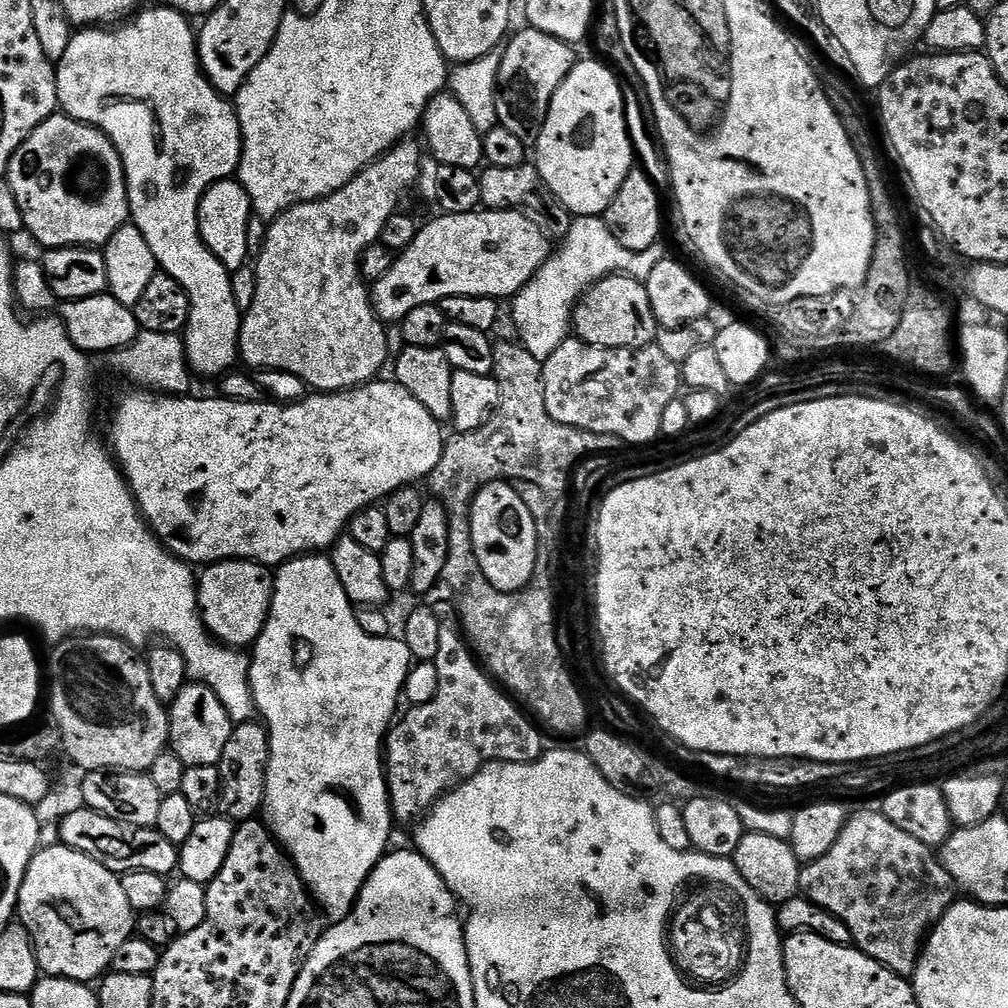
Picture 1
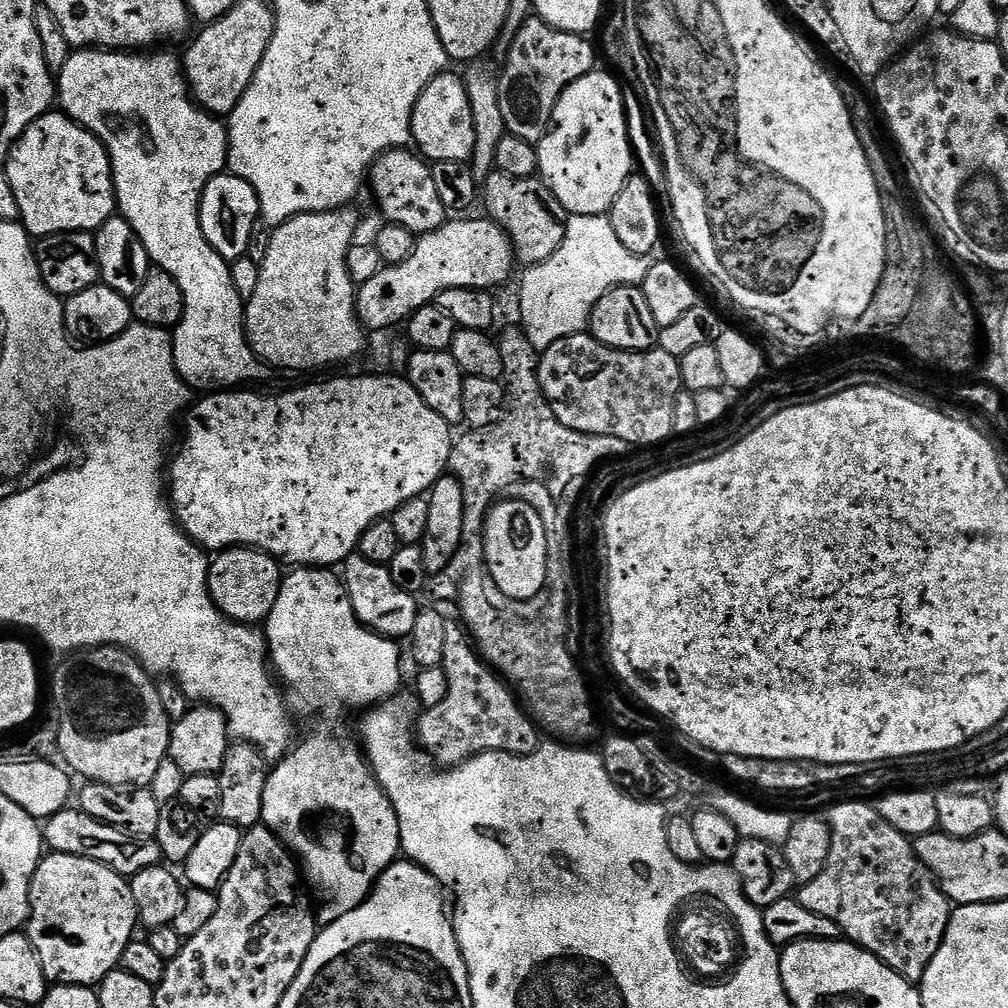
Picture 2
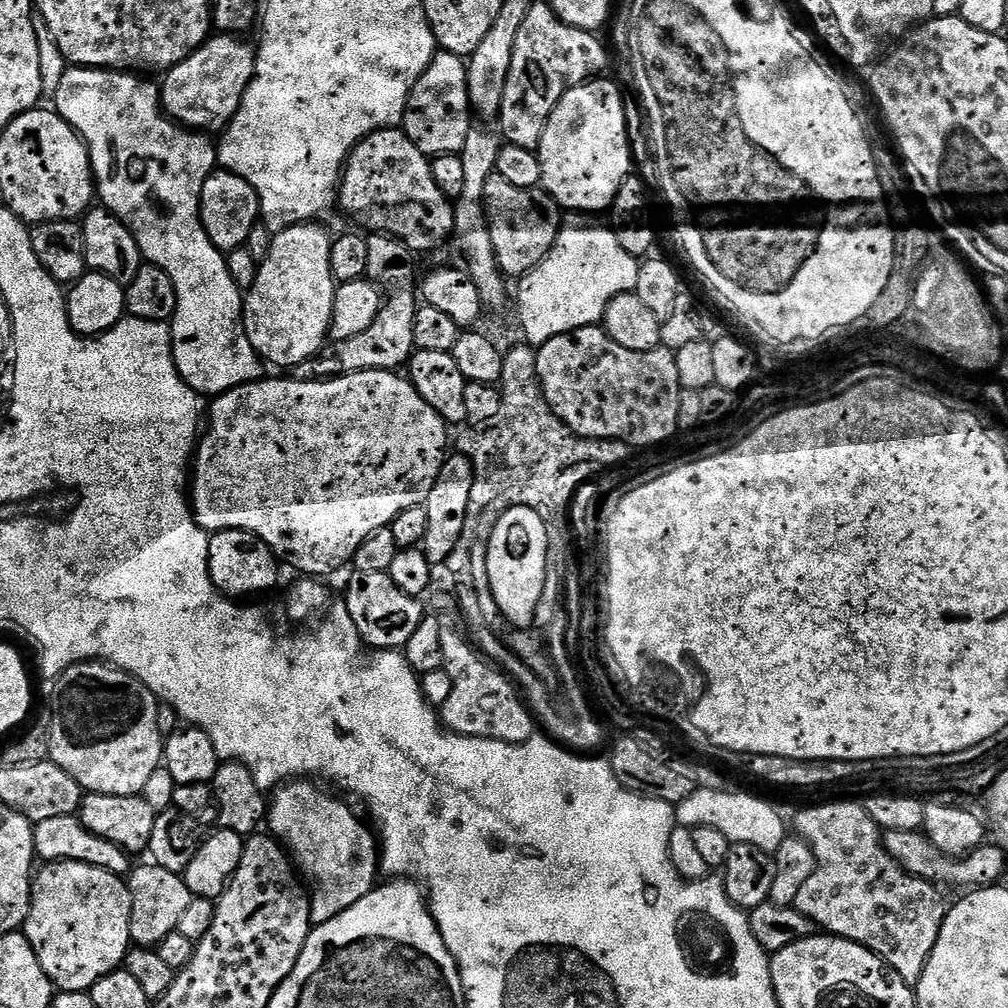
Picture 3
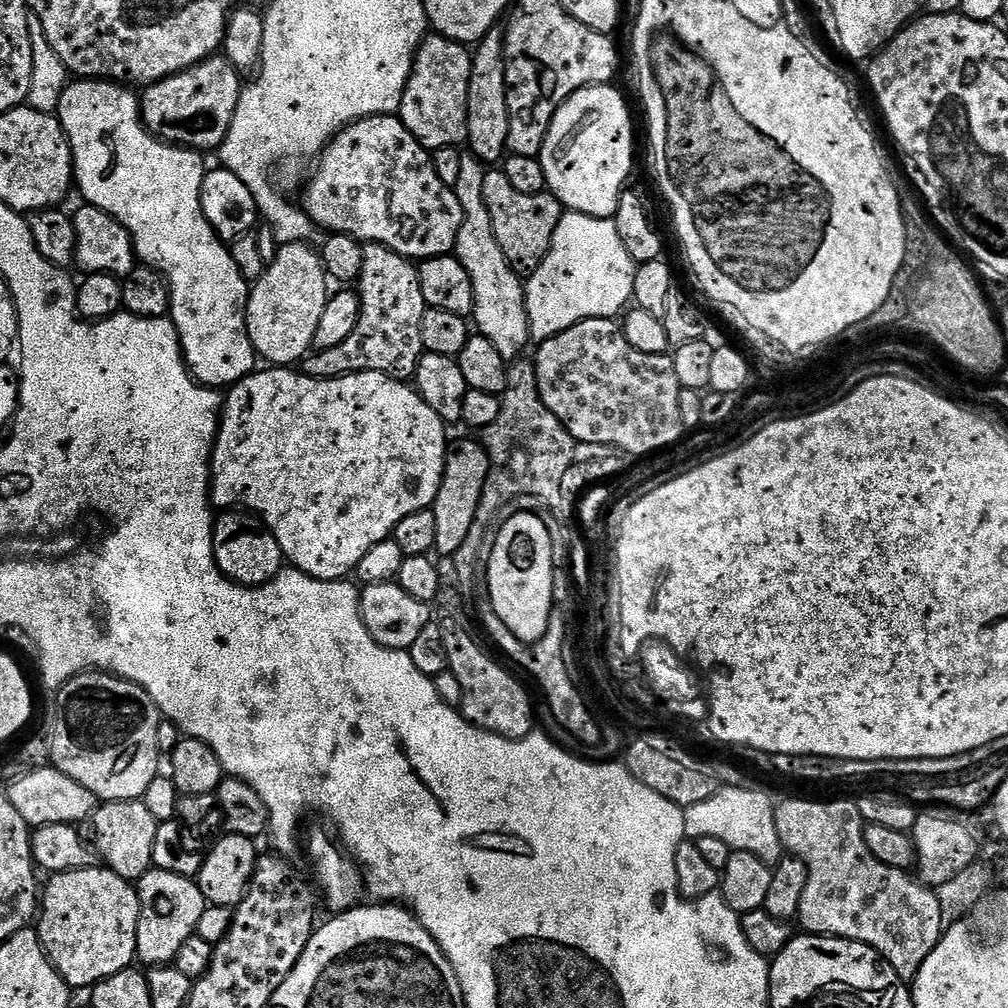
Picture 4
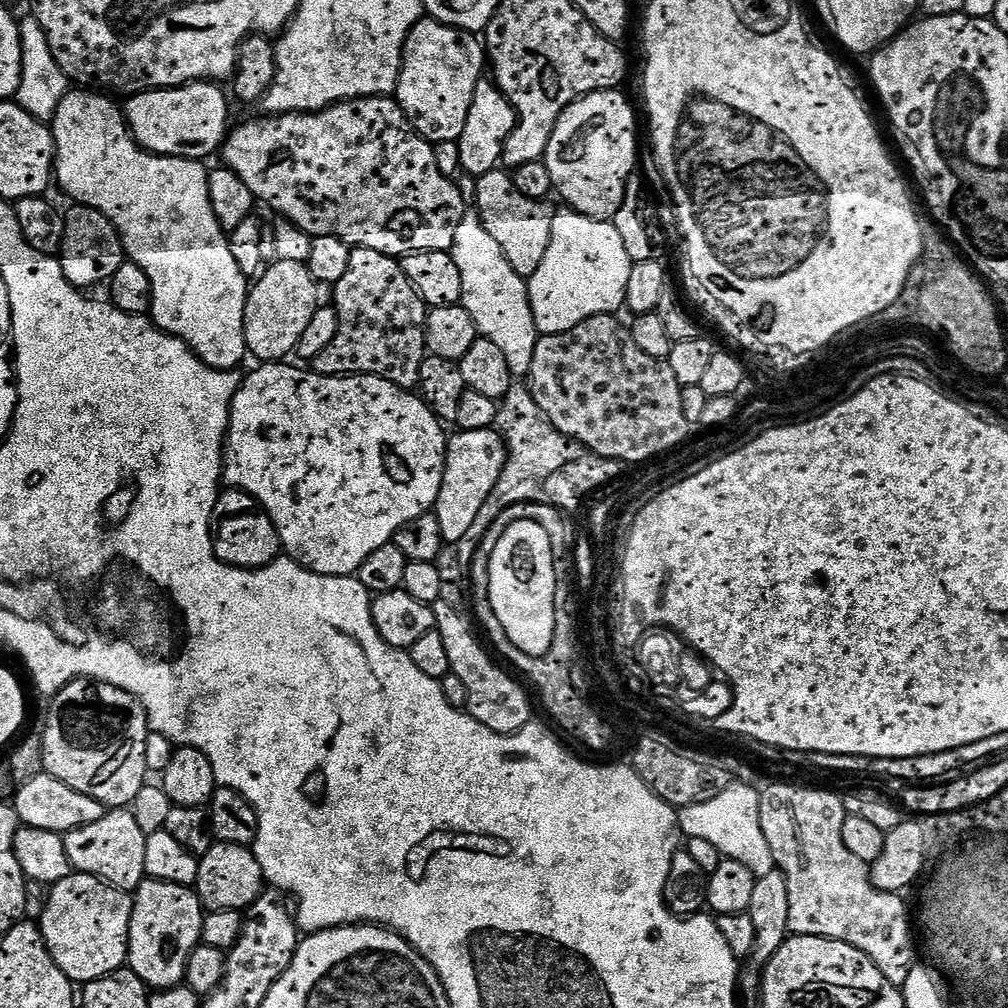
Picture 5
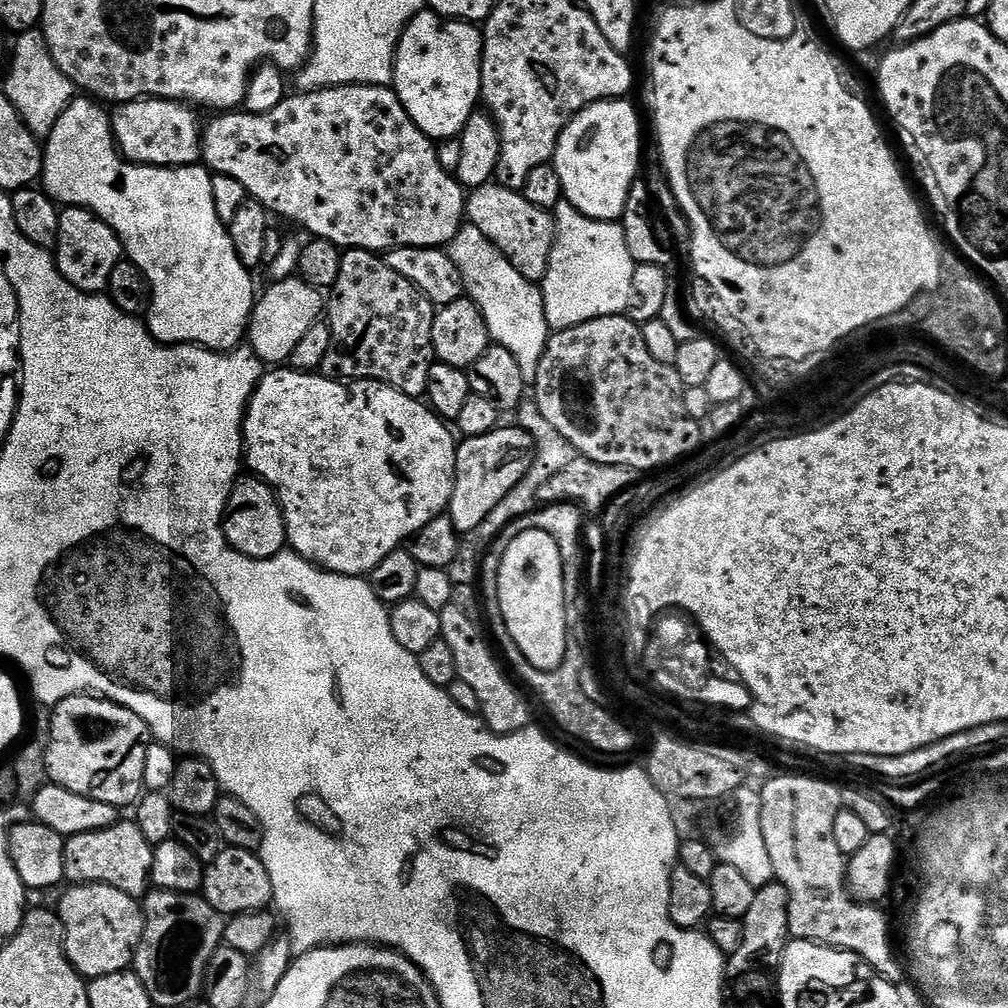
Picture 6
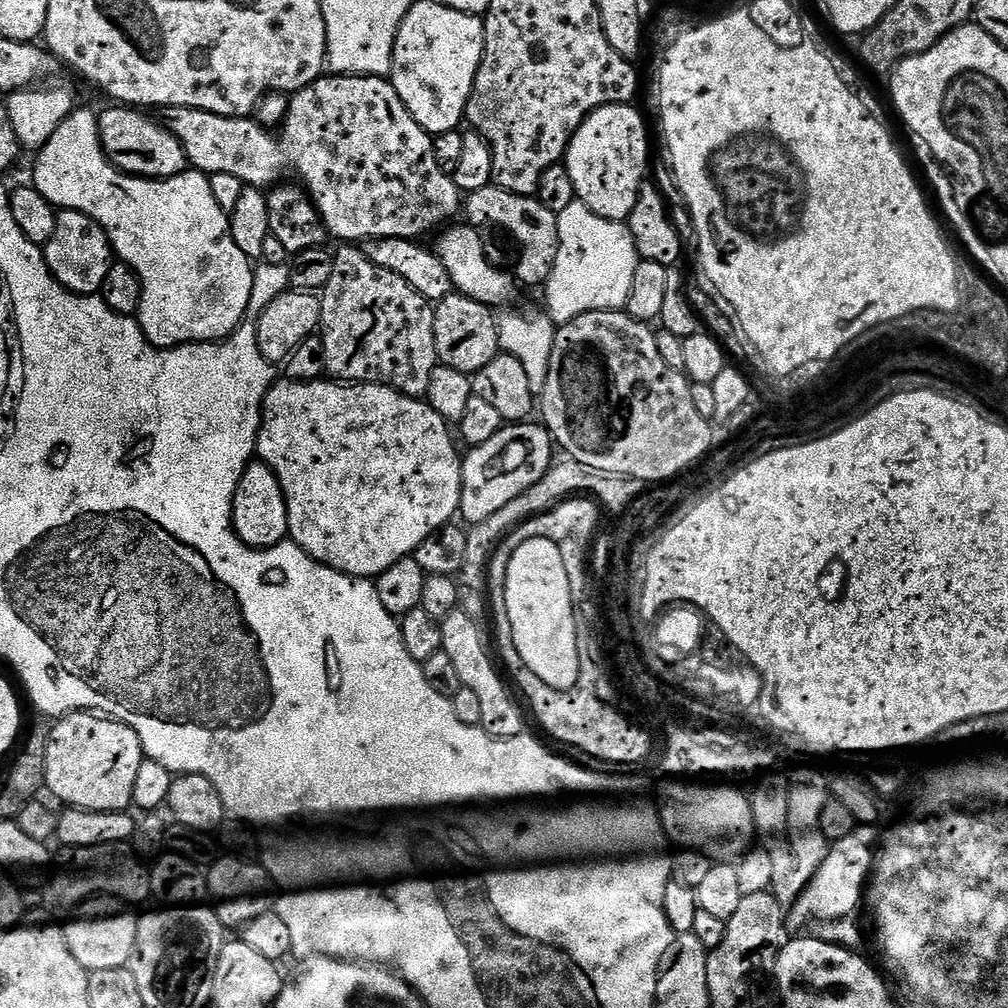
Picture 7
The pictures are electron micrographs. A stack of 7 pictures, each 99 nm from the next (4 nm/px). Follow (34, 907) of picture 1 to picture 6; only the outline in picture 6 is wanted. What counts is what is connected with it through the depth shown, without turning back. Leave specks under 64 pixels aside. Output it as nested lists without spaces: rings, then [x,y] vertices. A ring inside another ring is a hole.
[[[72,884],[69,889],[60,900],[58,915],[64,952],[72,967],[85,978],[125,971],[144,934],[141,901],[105,884]]]

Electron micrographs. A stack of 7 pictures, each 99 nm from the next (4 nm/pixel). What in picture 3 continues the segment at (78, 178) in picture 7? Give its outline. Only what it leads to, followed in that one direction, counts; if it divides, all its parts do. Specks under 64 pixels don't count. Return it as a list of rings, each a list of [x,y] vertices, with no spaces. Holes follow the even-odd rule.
[[[70,66],[66,74],[62,74],[62,82],[58,85],[58,90],[54,93],[54,110],[84,139],[84,145],[88,148],[90,162],[92,163],[92,179],[96,182],[96,196],[99,203],[107,208],[109,212],[114,213],[120,221],[134,234],[134,238],[140,247],[141,257],[147,263],[158,266],[170,274],[170,282],[174,282],[174,290],[178,290],[178,306],[176,315],[170,321],[172,330],[172,353],[178,374],[184,379],[184,383],[189,384],[192,389],[200,393],[205,398],[215,398],[222,395],[223,392],[230,391],[231,388],[237,388],[243,384],[253,384],[255,380],[265,379],[266,372],[262,369],[256,369],[258,357],[250,338],[244,333],[244,301],[242,289],[230,278],[230,270],[225,253],[221,252],[210,242],[206,230],[200,221],[200,195],[202,186],[206,178],[212,175],[218,164],[218,148],[215,143],[212,144],[207,135],[202,132],[185,128],[182,124],[177,124],[175,120],[169,118],[164,110],[164,105],[160,103],[160,88],[152,85],[148,80],[139,80],[139,75],[131,71],[118,72],[110,68],[77,68]]]

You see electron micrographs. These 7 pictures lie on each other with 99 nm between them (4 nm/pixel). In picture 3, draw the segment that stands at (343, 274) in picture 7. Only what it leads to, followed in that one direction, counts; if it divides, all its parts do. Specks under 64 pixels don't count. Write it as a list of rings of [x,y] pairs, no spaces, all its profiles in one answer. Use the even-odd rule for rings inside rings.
[[[387,234],[368,236],[367,279],[379,286],[383,292],[378,318],[358,338],[346,338],[329,343],[320,349],[314,359],[294,365],[290,370],[291,379],[314,380],[345,376],[355,372],[396,372],[403,369],[417,351],[414,342],[414,318],[418,307],[418,275],[416,276],[417,253],[407,248],[398,238]]]

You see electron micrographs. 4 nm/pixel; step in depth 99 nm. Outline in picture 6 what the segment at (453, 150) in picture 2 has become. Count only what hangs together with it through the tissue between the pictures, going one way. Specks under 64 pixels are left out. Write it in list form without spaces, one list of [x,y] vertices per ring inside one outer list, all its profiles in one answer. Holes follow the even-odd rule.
[[[421,10],[400,35],[400,41],[396,43],[391,87],[418,130],[422,130],[422,134],[426,134],[434,142],[457,139],[473,112],[477,111],[481,103],[480,67],[483,45],[484,37],[475,23],[449,20],[431,10]]]

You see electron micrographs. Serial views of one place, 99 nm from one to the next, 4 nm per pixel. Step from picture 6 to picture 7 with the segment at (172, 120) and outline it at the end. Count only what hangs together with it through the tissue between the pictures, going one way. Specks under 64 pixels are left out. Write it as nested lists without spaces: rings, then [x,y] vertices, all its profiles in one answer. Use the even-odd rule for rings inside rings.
[[[108,106],[103,113],[99,113],[100,141],[104,147],[104,153],[108,156],[108,161],[121,172],[128,173],[129,176],[143,176],[149,180],[166,180],[170,176],[176,176],[179,172],[185,171],[189,167],[188,156],[184,152],[184,147],[175,134],[169,132],[163,123],[154,121],[143,111],[132,106]]]

